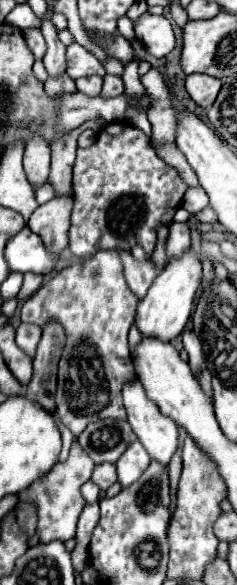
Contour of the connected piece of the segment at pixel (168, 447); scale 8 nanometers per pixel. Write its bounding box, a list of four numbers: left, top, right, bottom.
[124,380,178,468]

